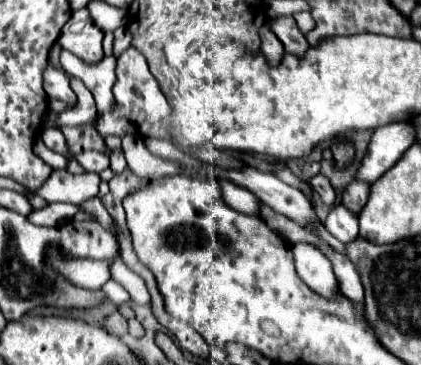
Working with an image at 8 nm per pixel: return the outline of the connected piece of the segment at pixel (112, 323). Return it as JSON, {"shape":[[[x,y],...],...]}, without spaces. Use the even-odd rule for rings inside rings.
{"shape":[[[119,312],[111,314],[111,316],[105,320],[105,326],[107,326],[113,334],[125,334],[125,332],[127,332],[127,320],[125,320]]]}

